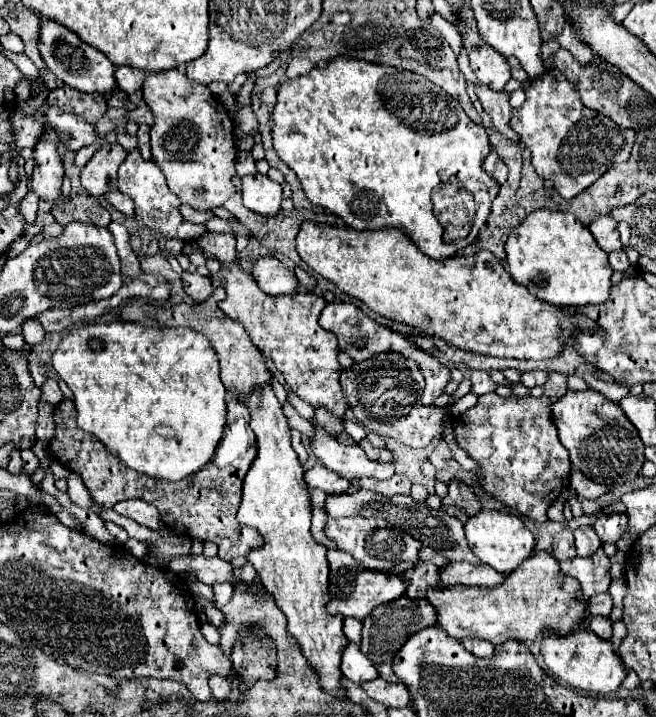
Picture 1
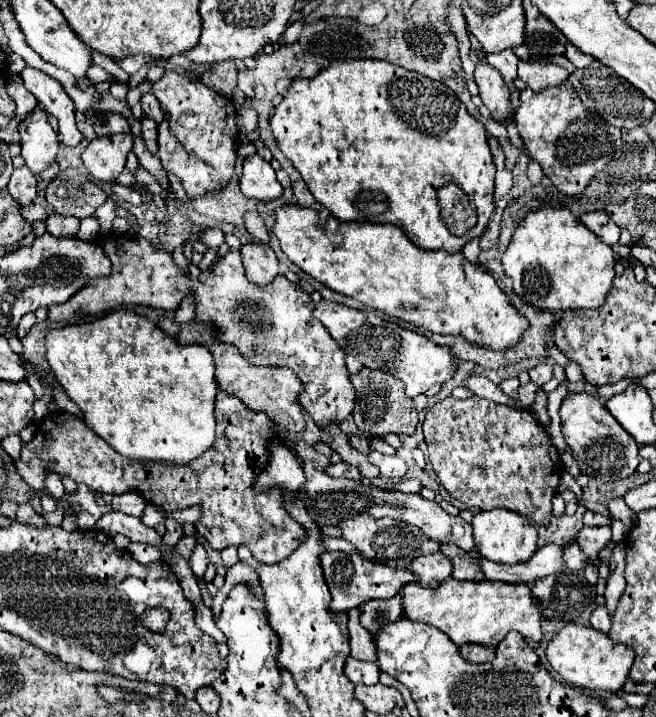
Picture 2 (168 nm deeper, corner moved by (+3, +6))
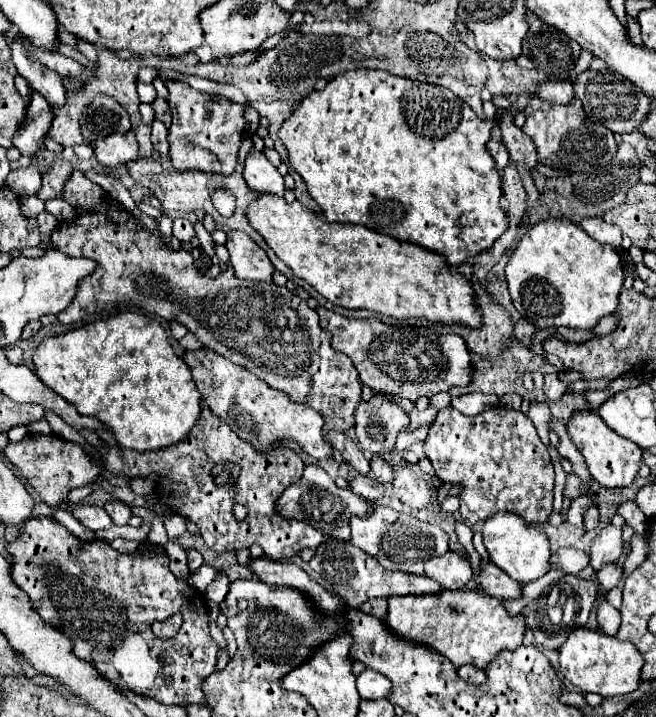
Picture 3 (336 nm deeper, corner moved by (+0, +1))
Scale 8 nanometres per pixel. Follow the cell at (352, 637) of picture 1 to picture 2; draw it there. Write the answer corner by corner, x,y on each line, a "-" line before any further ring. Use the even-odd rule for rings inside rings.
354,608
354,610
348,612
348,630
350,630
350,646
352,646
350,656
354,656
356,660
378,662
372,634
360,628
358,616
360,616
360,614
358,614
358,608

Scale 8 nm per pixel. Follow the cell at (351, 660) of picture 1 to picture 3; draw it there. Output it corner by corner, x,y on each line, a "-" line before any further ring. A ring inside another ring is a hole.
365,669
357,677
357,689
359,689
359,695
363,699
383,699
383,697
389,695
391,685
389,685
387,677
383,677
381,673

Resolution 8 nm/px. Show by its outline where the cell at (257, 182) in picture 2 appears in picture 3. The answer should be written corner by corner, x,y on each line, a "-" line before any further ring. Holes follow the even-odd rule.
251,151
245,159
243,177
247,181
247,187
257,193
275,193
283,195
285,185
281,173
267,161
267,157
261,151

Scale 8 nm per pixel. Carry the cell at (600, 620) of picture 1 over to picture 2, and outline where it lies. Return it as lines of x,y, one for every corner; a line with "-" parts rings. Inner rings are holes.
598,606
598,608
592,612
590,622
592,622
592,628
596,628
596,630
600,630
600,632
608,632
612,620
610,620
610,614
608,614
606,606

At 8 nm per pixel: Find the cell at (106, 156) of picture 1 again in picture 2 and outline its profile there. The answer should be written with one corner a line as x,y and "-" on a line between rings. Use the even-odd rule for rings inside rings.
118,134
118,136
102,136
102,138
94,138
84,154
84,166
86,170
102,182
110,182
116,180
118,174
124,170
126,166
126,156
132,150
132,134

